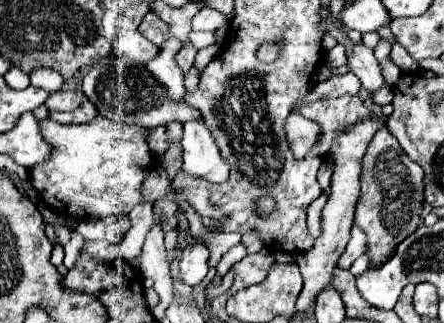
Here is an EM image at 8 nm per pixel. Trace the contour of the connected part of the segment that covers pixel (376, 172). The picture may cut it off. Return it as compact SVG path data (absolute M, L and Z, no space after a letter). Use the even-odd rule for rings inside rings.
M381 128L373 136L367 154L363 158L361 196L355 212L355 224L367 236L365 254L371 260L371 268L379 268L383 262L387 262L387 258L397 248L397 244L417 230L421 222L423 202L425 202L423 186L425 184L423 184L421 166L409 160L409 156L399 146L397 138L391 136L387 128Z

